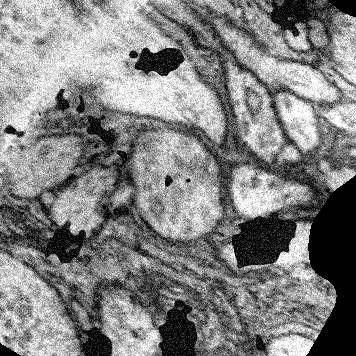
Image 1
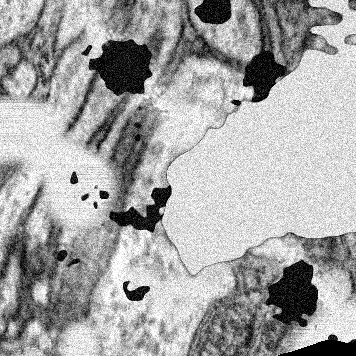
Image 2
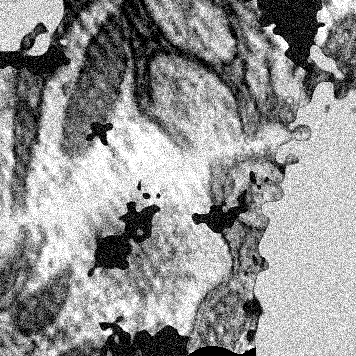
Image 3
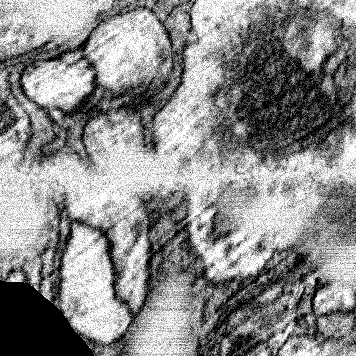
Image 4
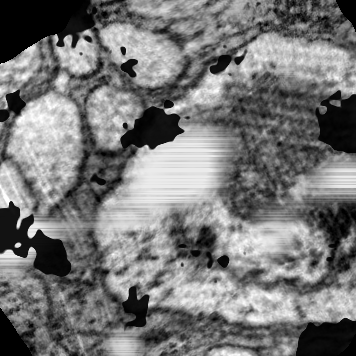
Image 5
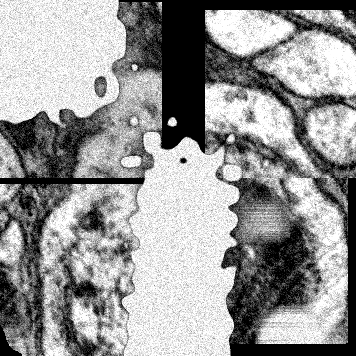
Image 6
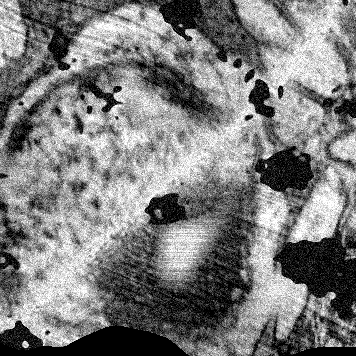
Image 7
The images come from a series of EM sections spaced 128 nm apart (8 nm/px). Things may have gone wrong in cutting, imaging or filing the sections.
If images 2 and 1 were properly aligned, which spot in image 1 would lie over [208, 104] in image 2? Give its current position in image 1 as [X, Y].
[173, 190]

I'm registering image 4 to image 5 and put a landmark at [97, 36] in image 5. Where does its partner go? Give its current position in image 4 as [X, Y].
[58, 60]

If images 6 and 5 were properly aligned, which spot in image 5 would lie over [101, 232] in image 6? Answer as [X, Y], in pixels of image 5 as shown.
[218, 276]

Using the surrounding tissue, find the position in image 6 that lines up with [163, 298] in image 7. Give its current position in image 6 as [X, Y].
[256, 322]

